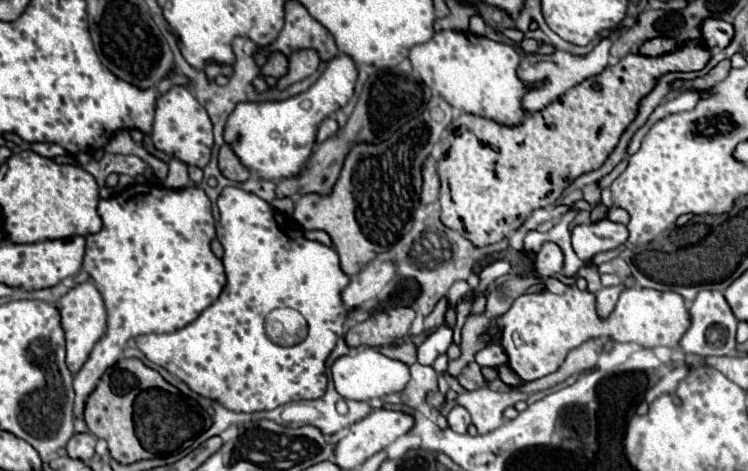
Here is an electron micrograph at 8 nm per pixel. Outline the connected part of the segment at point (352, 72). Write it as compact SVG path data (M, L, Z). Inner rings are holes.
M343 55L331 59L321 77L305 93L283 101L241 101L239 105L235 105L225 123L223 139L241 159L241 163L259 179L279 181L283 177L297 177L311 157L311 151L317 141L319 123L339 109L337 99L349 101L349 97L353 95L355 79L357 67L351 57ZM303 103L309 105L303 107Z

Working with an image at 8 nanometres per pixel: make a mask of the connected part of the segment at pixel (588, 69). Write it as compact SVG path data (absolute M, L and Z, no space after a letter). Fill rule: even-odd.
M601 39L599 45L585 57L577 57L565 51L553 51L551 55L525 55L521 59L521 65L517 67L517 77L529 87L523 95L523 109L525 113L535 113L543 107L547 107L551 101L561 97L565 91L575 87L577 83L601 73L607 67L609 61L609 47L611 39ZM539 83L539 87L535 87Z

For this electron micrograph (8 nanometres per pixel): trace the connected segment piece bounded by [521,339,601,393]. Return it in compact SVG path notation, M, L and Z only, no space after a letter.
M589 339L585 341L581 347L573 349L565 363L553 373L553 375L547 375L543 379L537 379L537 381L531 381L531 383L525 383L521 387L521 391L525 393L535 393L535 391L543 391L543 389L549 389L549 387L555 387L557 383L563 383L567 377L575 375L575 373L583 373L583 371L589 371L597 365L597 357L601 353L601 345L597 339Z

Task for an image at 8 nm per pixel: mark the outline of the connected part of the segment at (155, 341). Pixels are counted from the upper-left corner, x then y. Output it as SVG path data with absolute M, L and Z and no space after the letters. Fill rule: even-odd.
M225 187L217 201L221 219L215 227L217 239L223 245L223 265L227 273L227 285L219 299L207 307L193 323L175 331L175 333L149 333L137 337L137 347L145 357L171 371L183 383L187 383L195 393L209 397L231 411L237 413L255 413L265 409L275 409L279 405L301 401L301 399L319 399L327 387L325 361L333 351L339 333L343 331L343 321L347 307L343 305L341 293L349 283L349 277L339 267L339 257L333 247L325 247L317 241L303 237L303 231L293 223L291 217L285 217L263 199L253 193L247 193L237 187ZM277 307L297 309L309 325L309 335L305 341L293 347L281 347L269 341L265 335L265 315Z

